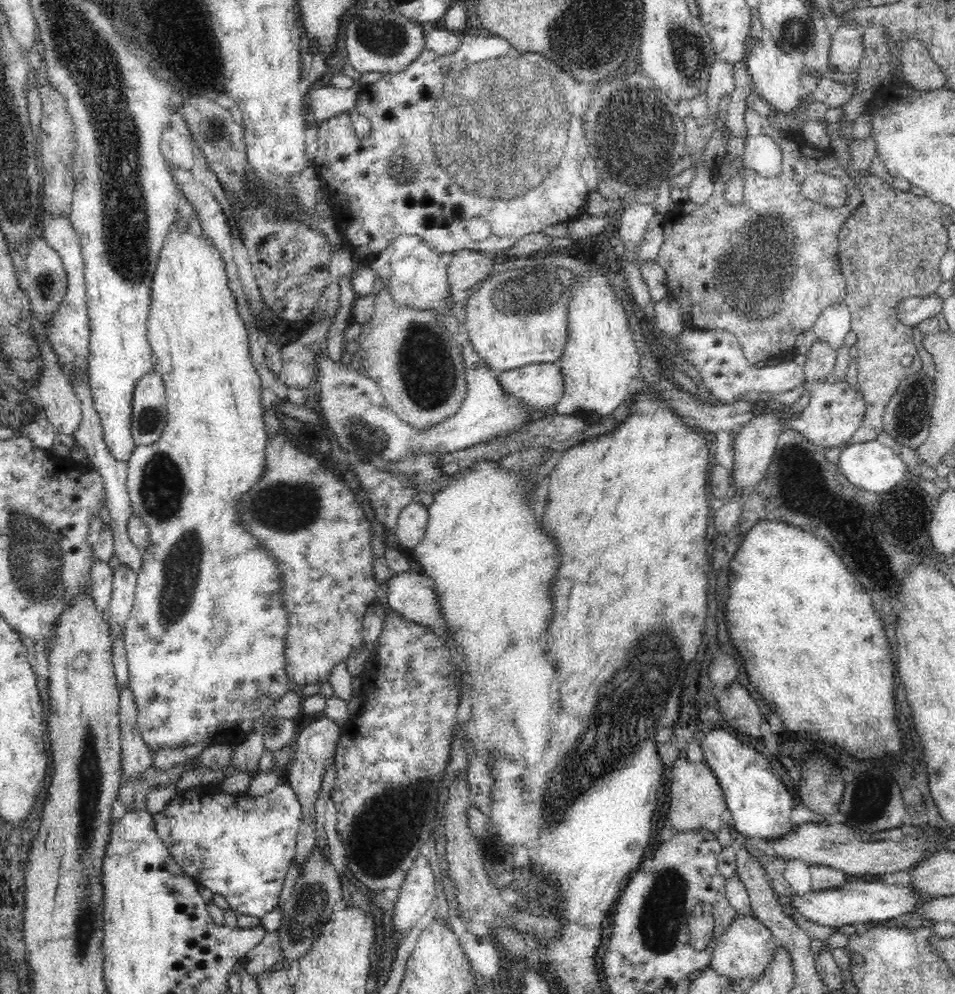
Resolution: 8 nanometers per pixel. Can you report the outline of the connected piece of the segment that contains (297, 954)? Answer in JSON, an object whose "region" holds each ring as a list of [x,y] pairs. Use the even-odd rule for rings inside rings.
{"region":[[[314,846],[312,854],[308,856],[301,866],[294,882],[294,890],[288,898],[288,902],[284,904],[282,918],[280,926],[277,928],[278,938],[280,938],[281,960],[287,961],[287,964],[293,968],[289,968],[289,971],[295,970],[295,965],[300,957],[304,957],[306,952],[309,952],[309,948],[314,945],[317,940],[317,936],[320,936],[321,928],[330,920],[330,916],[334,912],[344,908],[344,901],[342,900],[342,886],[340,886],[340,880],[336,876],[336,870],[334,870],[334,864],[331,863],[330,854],[323,855],[317,846]]]}

